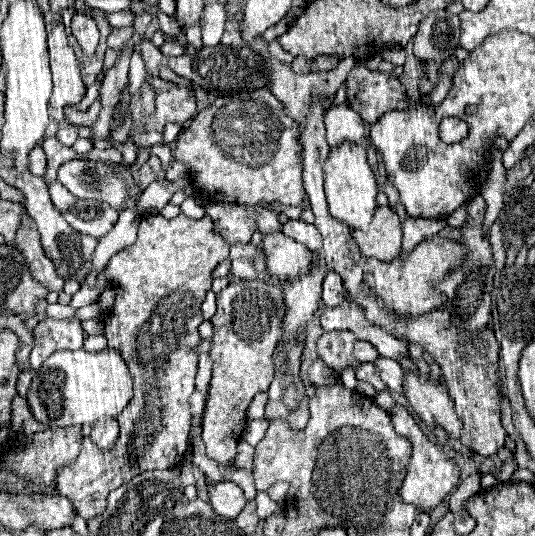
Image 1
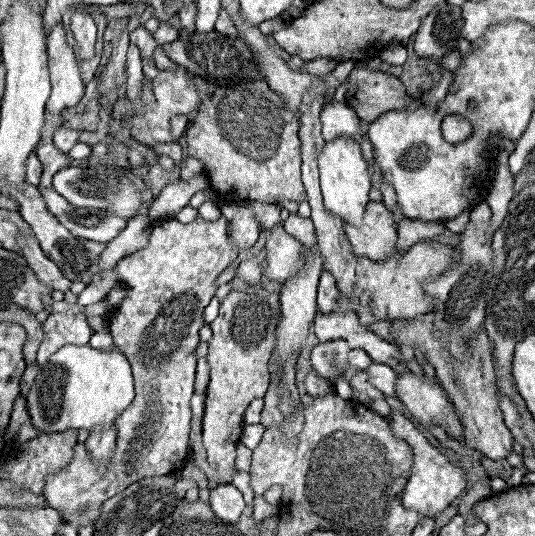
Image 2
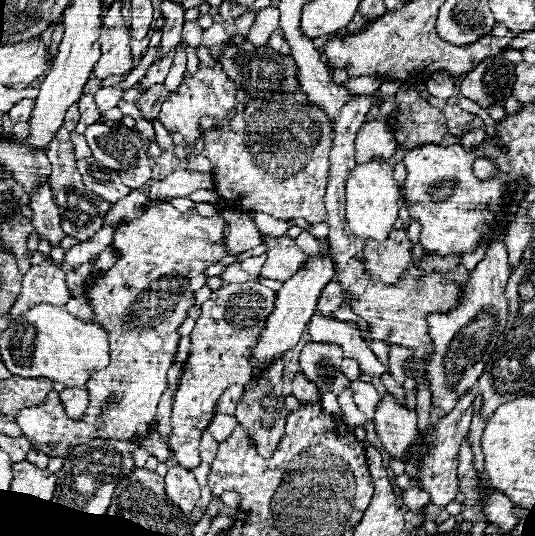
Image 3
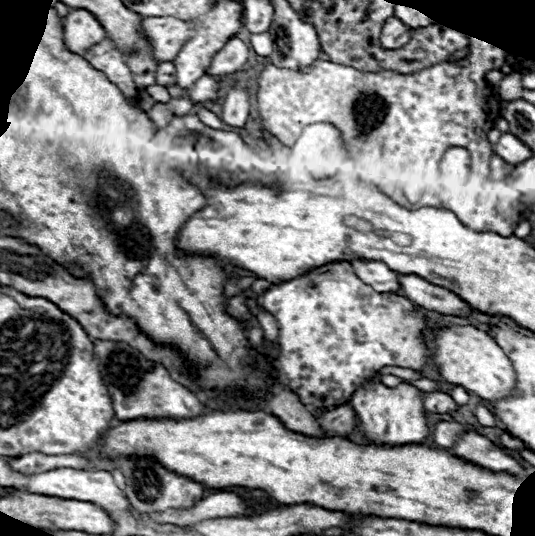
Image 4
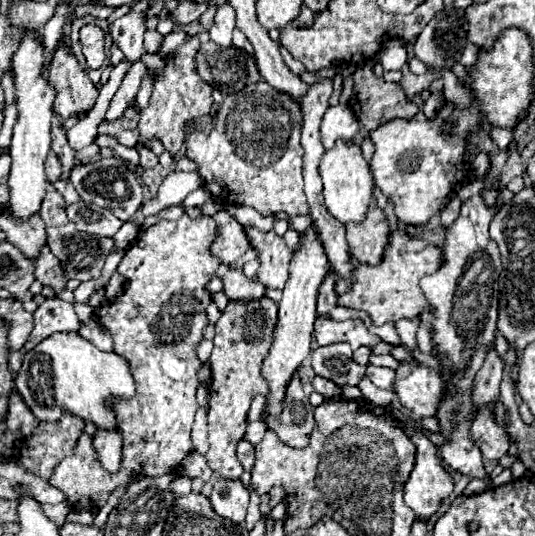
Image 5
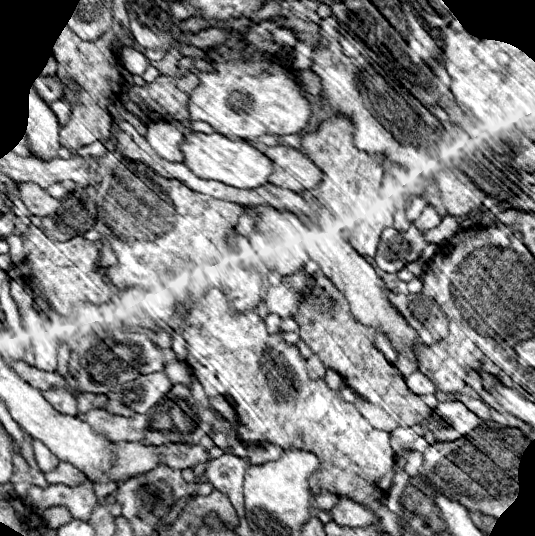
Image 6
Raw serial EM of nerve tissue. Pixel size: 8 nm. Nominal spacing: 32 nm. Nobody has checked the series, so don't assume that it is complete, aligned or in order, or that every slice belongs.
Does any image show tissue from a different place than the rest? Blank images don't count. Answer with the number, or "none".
4

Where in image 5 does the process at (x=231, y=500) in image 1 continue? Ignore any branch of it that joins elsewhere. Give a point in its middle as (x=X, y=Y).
(x=229, y=499)

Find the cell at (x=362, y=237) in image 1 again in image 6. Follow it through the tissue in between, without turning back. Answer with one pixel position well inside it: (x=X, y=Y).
(x=296, y=170)

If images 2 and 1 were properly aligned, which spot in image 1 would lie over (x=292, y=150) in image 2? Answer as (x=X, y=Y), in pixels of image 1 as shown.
(x=292, y=156)

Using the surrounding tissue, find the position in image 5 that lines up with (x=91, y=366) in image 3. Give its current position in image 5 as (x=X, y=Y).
(x=117, y=397)

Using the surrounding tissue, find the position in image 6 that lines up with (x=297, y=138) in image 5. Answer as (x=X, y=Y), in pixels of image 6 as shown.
(x=161, y=179)

